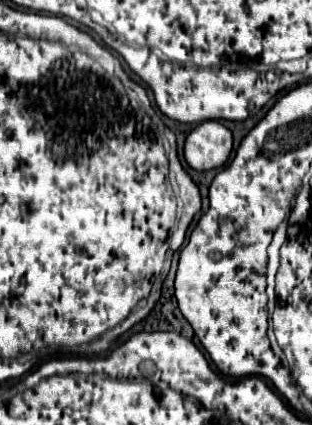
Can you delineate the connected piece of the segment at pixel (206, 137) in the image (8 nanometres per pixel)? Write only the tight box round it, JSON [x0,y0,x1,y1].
[184,121,232,171]

